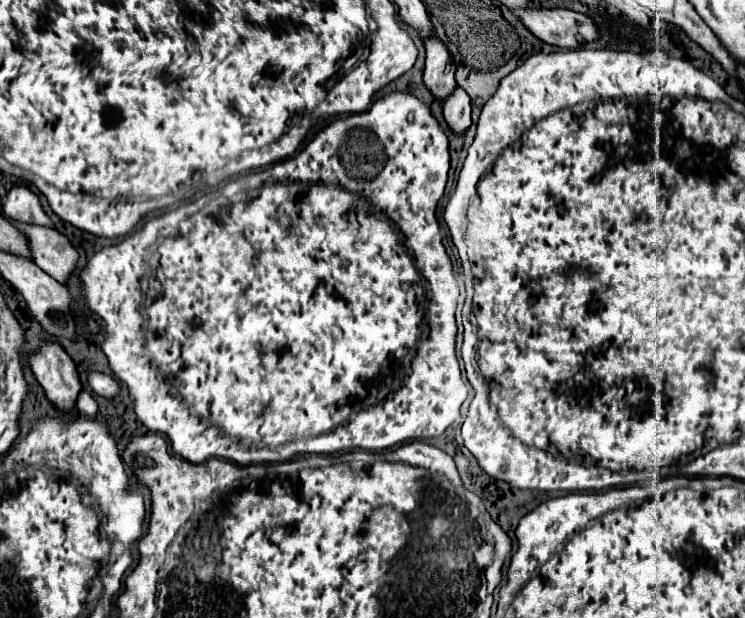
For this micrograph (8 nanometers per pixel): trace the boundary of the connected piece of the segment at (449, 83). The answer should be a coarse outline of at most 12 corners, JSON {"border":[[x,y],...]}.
{"border":[[437,36],[425,38],[423,82],[435,98],[455,88],[455,62]]}

